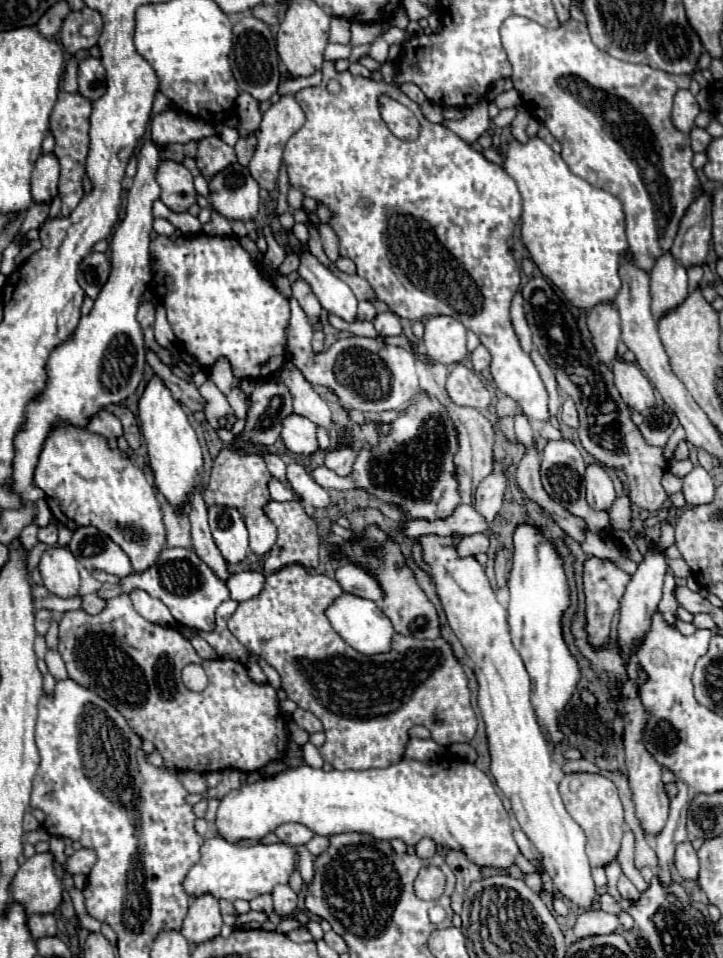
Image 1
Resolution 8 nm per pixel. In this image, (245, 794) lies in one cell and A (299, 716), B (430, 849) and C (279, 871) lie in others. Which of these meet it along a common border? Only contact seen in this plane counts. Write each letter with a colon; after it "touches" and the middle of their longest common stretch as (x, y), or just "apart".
A: apart
B: touches (430, 839)
C: touches (225, 839)

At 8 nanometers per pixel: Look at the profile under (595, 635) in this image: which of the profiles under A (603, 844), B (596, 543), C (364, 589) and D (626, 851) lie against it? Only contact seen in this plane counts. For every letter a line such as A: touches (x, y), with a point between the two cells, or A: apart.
A: apart
B: touches (612, 561)
C: apart
D: apart

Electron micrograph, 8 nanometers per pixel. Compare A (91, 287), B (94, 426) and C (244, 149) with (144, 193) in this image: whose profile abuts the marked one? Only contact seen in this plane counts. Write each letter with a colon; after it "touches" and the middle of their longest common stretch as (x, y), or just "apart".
A: touches (106, 281)
B: touches (93, 415)
C: apart

